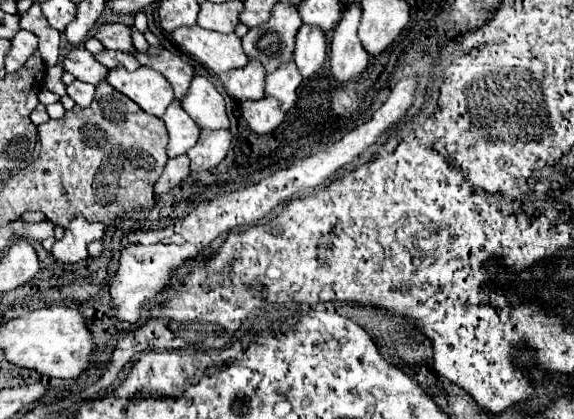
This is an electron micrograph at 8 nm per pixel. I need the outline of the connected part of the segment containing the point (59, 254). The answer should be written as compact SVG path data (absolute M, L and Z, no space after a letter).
M76 216L72 224L66 228L66 234L62 240L54 242L52 256L60 264L78 264L84 258L88 258L86 246L92 240L98 240L104 236L104 226L102 224L92 224L82 216Z

